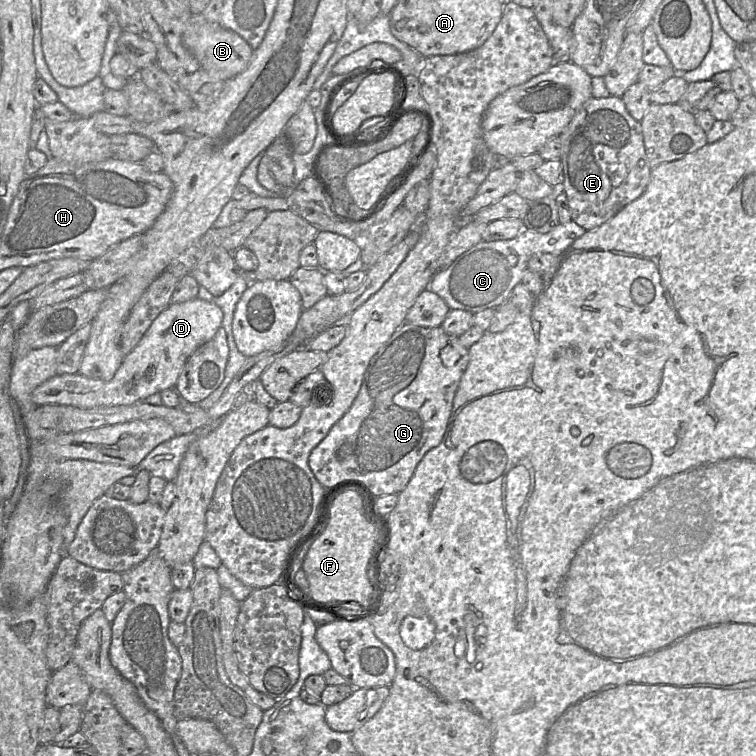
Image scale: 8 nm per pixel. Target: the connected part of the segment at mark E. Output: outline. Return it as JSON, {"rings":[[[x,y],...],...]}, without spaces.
{"rings":[[[610,95],[607,98],[589,98],[576,112],[570,123],[559,135],[562,144],[561,163],[563,166],[564,182],[561,190],[565,192],[571,212],[571,220],[582,226],[586,231],[591,231],[614,217],[627,204],[639,198],[645,191],[650,181],[651,168],[648,164],[644,145],[641,122],[635,120],[628,112],[621,97]]]}

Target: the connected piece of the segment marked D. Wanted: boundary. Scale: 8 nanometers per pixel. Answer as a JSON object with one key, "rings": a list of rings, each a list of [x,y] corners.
{"rings":[[[194,298],[170,304],[152,322],[135,348],[124,357],[121,366],[109,381],[87,378],[79,373],[55,375],[32,392],[32,401],[40,405],[61,405],[91,409],[131,405],[147,397],[175,388],[188,358],[207,343],[221,327],[222,310],[213,302]]]}

